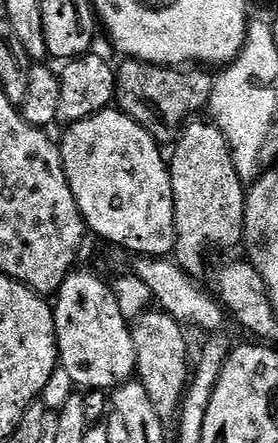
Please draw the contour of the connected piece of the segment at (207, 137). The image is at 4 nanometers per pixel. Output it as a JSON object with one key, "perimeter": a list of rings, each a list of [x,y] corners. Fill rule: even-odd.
{"perimeter":[[[194,118],[181,129],[181,135],[172,145],[173,157],[168,157],[171,190],[175,202],[175,226],[177,227],[177,243],[175,245],[175,261],[183,271],[192,277],[200,277],[205,268],[205,255],[212,248],[233,248],[245,239],[245,193],[246,181],[239,178],[235,170],[235,162],[231,158],[231,150],[227,146],[227,138],[213,124],[212,119]]]}

